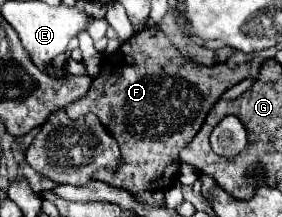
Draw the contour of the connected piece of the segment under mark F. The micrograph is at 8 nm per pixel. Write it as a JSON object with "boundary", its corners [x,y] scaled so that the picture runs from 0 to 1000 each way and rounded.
{"boundary":[[[518,124],[468,161],[454,189],[426,207],[426,226],[397,253],[369,253],[362,272],[362,318],[355,346],[326,373],[326,410],[312,419],[305,447],[291,447],[277,475],[255,475],[234,493],[234,530],[248,548],[277,539],[277,521],[333,521],[355,567],[390,604],[390,622],[418,650],[426,705],[433,705],[433,760],[418,797],[390,788],[348,788],[333,797],[333,825],[397,843],[404,862],[461,880],[461,899],[496,908],[553,862],[589,862],[582,825],[596,816],[596,770],[603,770],[603,853],[624,843],[631,797],[638,797],[638,733],[631,705],[645,677],[660,677],[688,622],[709,604],[738,512],[759,493],[759,475],[780,456],[794,419],[830,401],[872,355],[901,355],[915,336],[922,290],[887,281],[879,244],[837,235],[801,290],[780,300],[716,300],[695,290],[652,253],[603,198],[603,180],[582,161],[567,124]]]}

